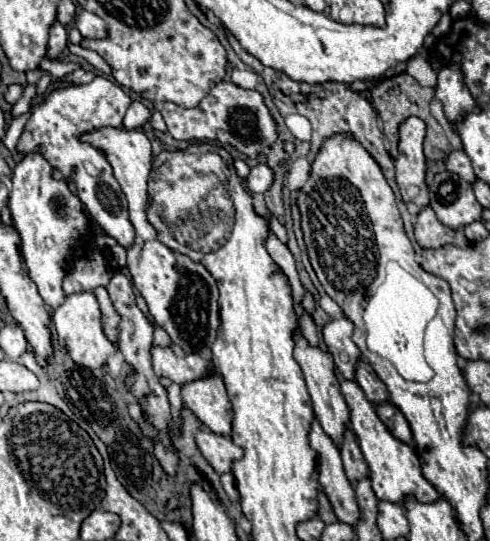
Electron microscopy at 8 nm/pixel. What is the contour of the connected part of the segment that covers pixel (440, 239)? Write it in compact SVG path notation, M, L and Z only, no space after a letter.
M425 206L419 212L417 224L415 224L415 238L421 248L441 248L445 244L453 244L459 248L467 246L467 238L463 234L463 230L451 230L451 228L443 226L437 220L431 206Z

